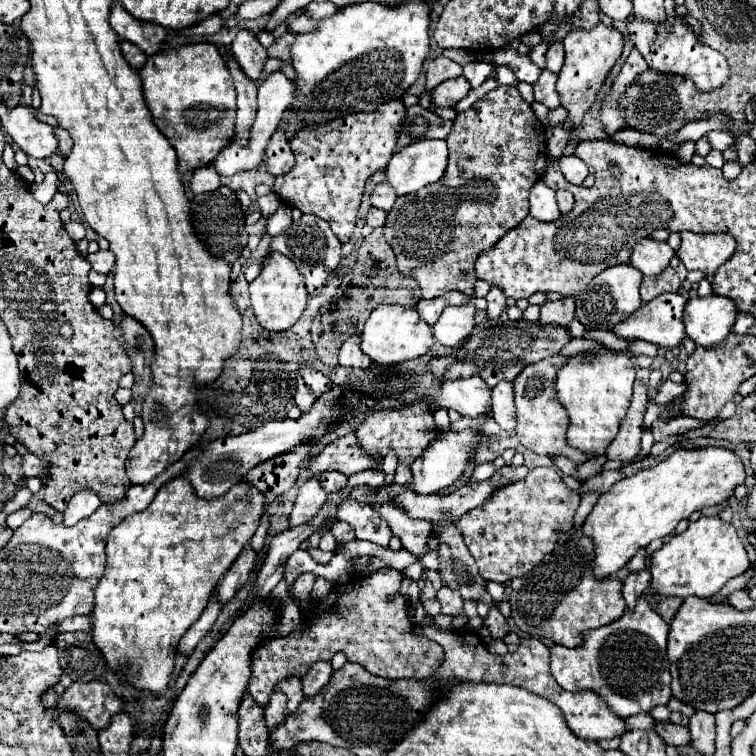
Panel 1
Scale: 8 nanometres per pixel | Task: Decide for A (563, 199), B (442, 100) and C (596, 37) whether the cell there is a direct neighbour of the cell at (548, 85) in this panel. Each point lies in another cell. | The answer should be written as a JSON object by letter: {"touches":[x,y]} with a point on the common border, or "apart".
{"A":"apart","B":"apart","C":{"touches":[557,90]}}

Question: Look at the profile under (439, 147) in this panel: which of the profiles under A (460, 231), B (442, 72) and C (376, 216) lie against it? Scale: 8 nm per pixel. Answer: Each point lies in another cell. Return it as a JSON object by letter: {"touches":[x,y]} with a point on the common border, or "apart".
{"A":{"touches":[438,179]},"B":"apart","C":"apart"}

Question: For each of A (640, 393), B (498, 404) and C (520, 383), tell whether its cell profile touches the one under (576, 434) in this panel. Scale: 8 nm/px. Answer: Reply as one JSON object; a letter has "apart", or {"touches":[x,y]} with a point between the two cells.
{"A":{"touches":[623,418]},"B":"apart","C":{"touches":[566,413]}}

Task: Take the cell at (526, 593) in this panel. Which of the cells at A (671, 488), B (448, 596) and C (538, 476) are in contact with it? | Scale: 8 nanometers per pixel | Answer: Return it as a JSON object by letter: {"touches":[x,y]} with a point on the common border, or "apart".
{"A":{"touches":[594,557]},"B":"apart","C":{"touches":[535,565]}}

